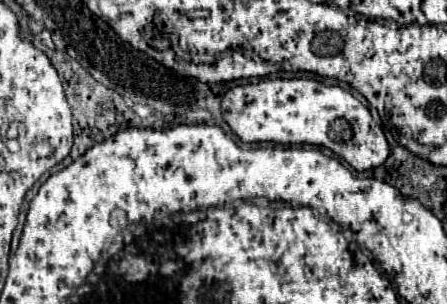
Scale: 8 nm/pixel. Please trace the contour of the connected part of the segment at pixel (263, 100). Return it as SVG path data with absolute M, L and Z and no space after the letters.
M264 79L256 85L238 85L222 97L222 115L230 129L242 143L274 141L284 145L318 145L340 155L356 171L380 167L388 157L388 141L380 125L372 121L368 107L364 107L352 93L338 85L324 85L316 79Z

